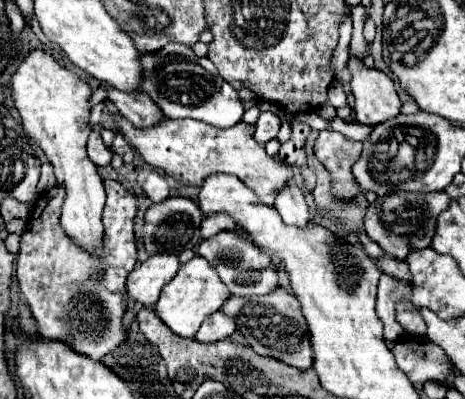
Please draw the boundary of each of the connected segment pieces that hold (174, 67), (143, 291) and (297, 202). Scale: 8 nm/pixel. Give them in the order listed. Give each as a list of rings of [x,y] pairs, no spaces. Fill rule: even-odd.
[[[169,43],[157,53],[143,55],[141,63],[141,89],[163,109],[169,119],[191,117],[219,129],[233,127],[241,121],[245,107],[239,93],[219,75],[219,71],[207,57],[197,57],[191,47],[181,43]]]
[[[151,255],[127,277],[127,293],[139,305],[155,305],[163,285],[167,285],[179,271],[179,257]]]
[[[287,185],[275,199],[275,209],[279,211],[283,223],[305,227],[309,223],[309,207],[305,203],[305,195],[299,187]]]

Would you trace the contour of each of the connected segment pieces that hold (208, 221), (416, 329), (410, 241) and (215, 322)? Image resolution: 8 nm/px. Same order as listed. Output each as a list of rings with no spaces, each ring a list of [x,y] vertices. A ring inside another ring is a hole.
[[[215,213],[211,217],[203,217],[203,221],[201,221],[201,237],[203,239],[207,239],[219,231],[237,231],[239,237],[243,237],[245,241],[255,245],[251,241],[249,233],[245,233],[245,229],[239,229],[239,225],[235,225],[235,221],[231,221],[231,217],[227,217],[227,213]]]
[[[417,310],[399,311],[396,314],[396,319],[405,331],[411,331],[411,333],[415,333],[415,335],[425,337],[425,333],[427,333],[427,325],[425,325],[423,317],[419,315]]]
[[[435,191],[435,193],[401,193],[401,219],[397,215],[391,217],[391,223],[381,221],[383,215],[383,207],[381,201],[375,201],[367,207],[367,215],[365,215],[365,231],[367,235],[391,257],[395,257],[397,261],[405,261],[407,253],[415,251],[415,249],[425,249],[431,245],[433,235],[435,235],[435,221],[439,217],[439,213],[443,213],[443,209],[447,209],[449,203],[449,195],[445,191]]]
[[[217,311],[217,313],[209,315],[209,317],[203,321],[203,325],[201,325],[199,333],[195,335],[195,339],[201,341],[201,343],[219,341],[219,339],[231,337],[233,331],[235,331],[235,321],[233,321],[233,317]]]

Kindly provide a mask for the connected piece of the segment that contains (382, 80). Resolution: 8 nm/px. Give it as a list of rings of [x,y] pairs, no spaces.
[[[349,59],[351,69],[351,89],[355,95],[355,115],[357,121],[375,127],[389,121],[401,113],[401,99],[395,91],[393,81],[377,69],[369,69],[365,61]]]

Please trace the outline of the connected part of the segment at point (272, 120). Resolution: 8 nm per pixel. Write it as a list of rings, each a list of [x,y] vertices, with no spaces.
[[[271,111],[261,113],[261,115],[259,115],[259,121],[257,121],[257,125],[255,125],[255,139],[257,139],[261,145],[265,145],[267,141],[271,141],[271,139],[277,137],[279,129],[281,129],[281,119],[279,119],[275,113],[271,113]]]

